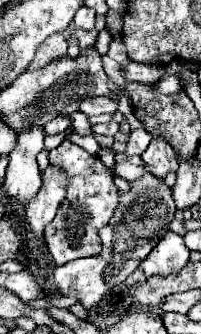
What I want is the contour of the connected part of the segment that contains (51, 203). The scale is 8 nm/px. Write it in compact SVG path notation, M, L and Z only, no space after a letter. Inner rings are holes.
M49 165L41 175L43 175L43 185L35 195L35 199L31 199L25 207L27 223L37 237L43 237L45 225L55 217L69 187L69 177L61 167Z

